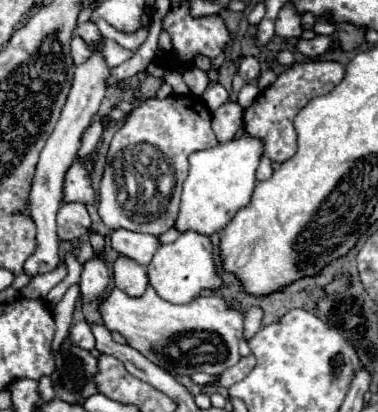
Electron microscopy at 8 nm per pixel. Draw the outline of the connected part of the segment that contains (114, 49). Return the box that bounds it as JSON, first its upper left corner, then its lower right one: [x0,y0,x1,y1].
[102,40,134,68]

